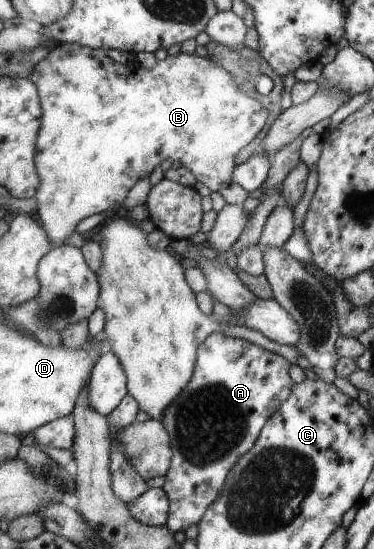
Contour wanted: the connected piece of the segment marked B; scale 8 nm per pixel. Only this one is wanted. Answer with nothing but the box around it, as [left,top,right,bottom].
[28,42,269,248]

